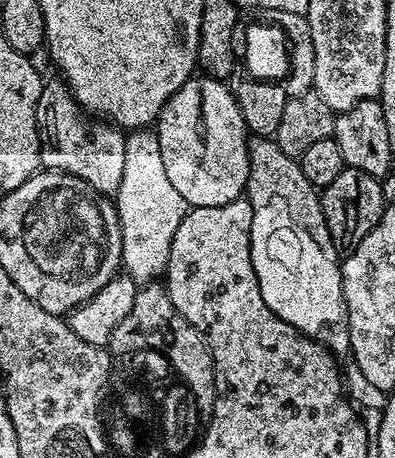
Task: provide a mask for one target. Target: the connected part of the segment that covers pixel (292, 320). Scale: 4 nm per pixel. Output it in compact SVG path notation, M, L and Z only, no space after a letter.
M255 138L250 143L250 172L244 195L252 205L250 260L264 305L280 321L322 344L331 355L349 356L340 249L328 233L319 192L304 177L301 162L288 157L273 138Z

